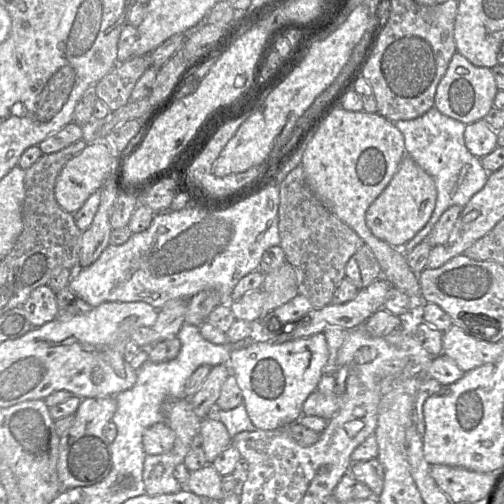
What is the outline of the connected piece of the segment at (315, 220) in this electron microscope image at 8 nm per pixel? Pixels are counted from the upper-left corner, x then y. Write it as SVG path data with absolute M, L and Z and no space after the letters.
M301 165L290 171L279 185L279 197L280 246L286 255L286 261L295 271L298 293L306 297L314 308L322 308L331 303L336 288L345 277L346 263L364 242L351 227L338 219L315 195L306 180Z

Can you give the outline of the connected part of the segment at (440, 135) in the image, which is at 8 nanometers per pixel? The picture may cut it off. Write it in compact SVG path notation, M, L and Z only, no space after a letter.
M434 106L417 118L398 120L394 125L404 137L406 155L433 178L437 190L435 208L430 219L403 248L400 248L404 253L408 253L427 238L446 209L453 205L464 207L471 197L483 188L489 172L482 166L481 158L472 155L465 146L466 124L442 114Z

